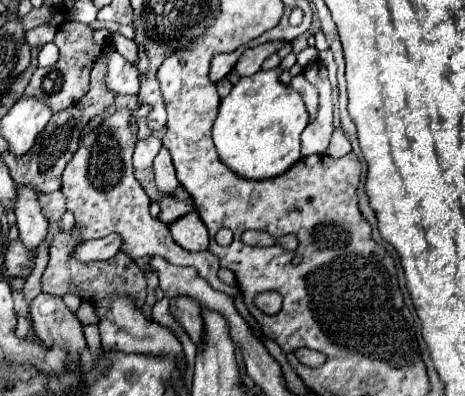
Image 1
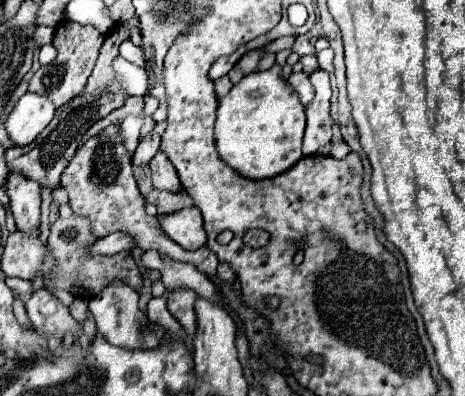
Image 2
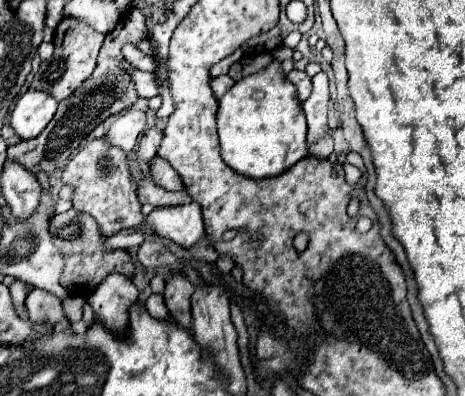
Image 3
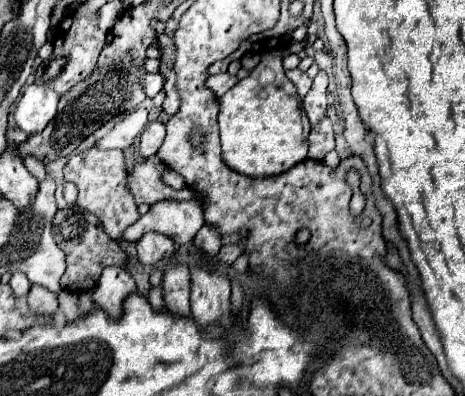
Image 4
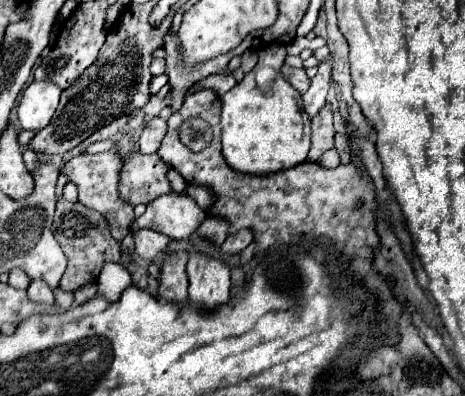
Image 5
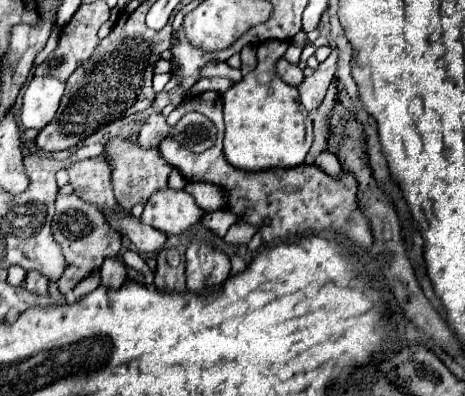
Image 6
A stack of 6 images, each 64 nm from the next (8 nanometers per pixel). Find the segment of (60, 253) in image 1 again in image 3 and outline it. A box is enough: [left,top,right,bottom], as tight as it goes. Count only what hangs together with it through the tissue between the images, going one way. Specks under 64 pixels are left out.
[50,208,134,296]

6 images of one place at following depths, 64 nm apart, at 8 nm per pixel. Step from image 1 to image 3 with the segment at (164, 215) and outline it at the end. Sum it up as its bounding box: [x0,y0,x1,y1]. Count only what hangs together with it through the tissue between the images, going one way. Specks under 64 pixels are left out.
[136,172,192,206]

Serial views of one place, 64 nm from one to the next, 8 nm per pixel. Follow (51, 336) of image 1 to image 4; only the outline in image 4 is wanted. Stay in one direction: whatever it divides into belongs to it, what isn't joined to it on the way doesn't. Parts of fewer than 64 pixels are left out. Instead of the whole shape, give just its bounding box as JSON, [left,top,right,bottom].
[28,284,58,314]

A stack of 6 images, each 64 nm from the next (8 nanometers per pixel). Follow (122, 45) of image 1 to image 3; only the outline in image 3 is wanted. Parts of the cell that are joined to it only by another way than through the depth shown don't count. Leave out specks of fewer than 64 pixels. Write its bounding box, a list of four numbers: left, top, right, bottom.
[124,46,156,72]

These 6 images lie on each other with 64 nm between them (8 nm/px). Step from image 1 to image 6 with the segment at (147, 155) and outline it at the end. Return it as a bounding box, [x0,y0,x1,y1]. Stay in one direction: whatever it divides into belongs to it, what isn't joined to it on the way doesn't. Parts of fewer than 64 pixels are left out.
[138,114,170,148]

